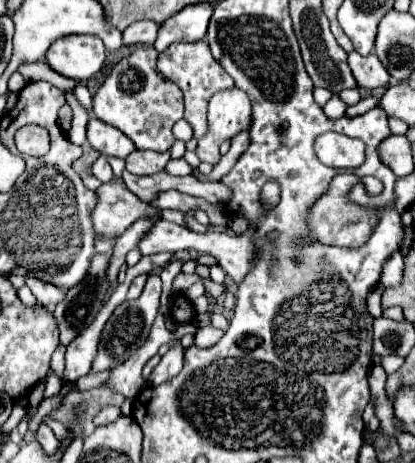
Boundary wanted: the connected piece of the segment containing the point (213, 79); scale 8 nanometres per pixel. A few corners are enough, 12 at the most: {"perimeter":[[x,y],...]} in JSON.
{"perimeter":[[205,40],[171,44],[157,68],[185,94],[185,120],[207,134],[207,102],[235,86]]}

